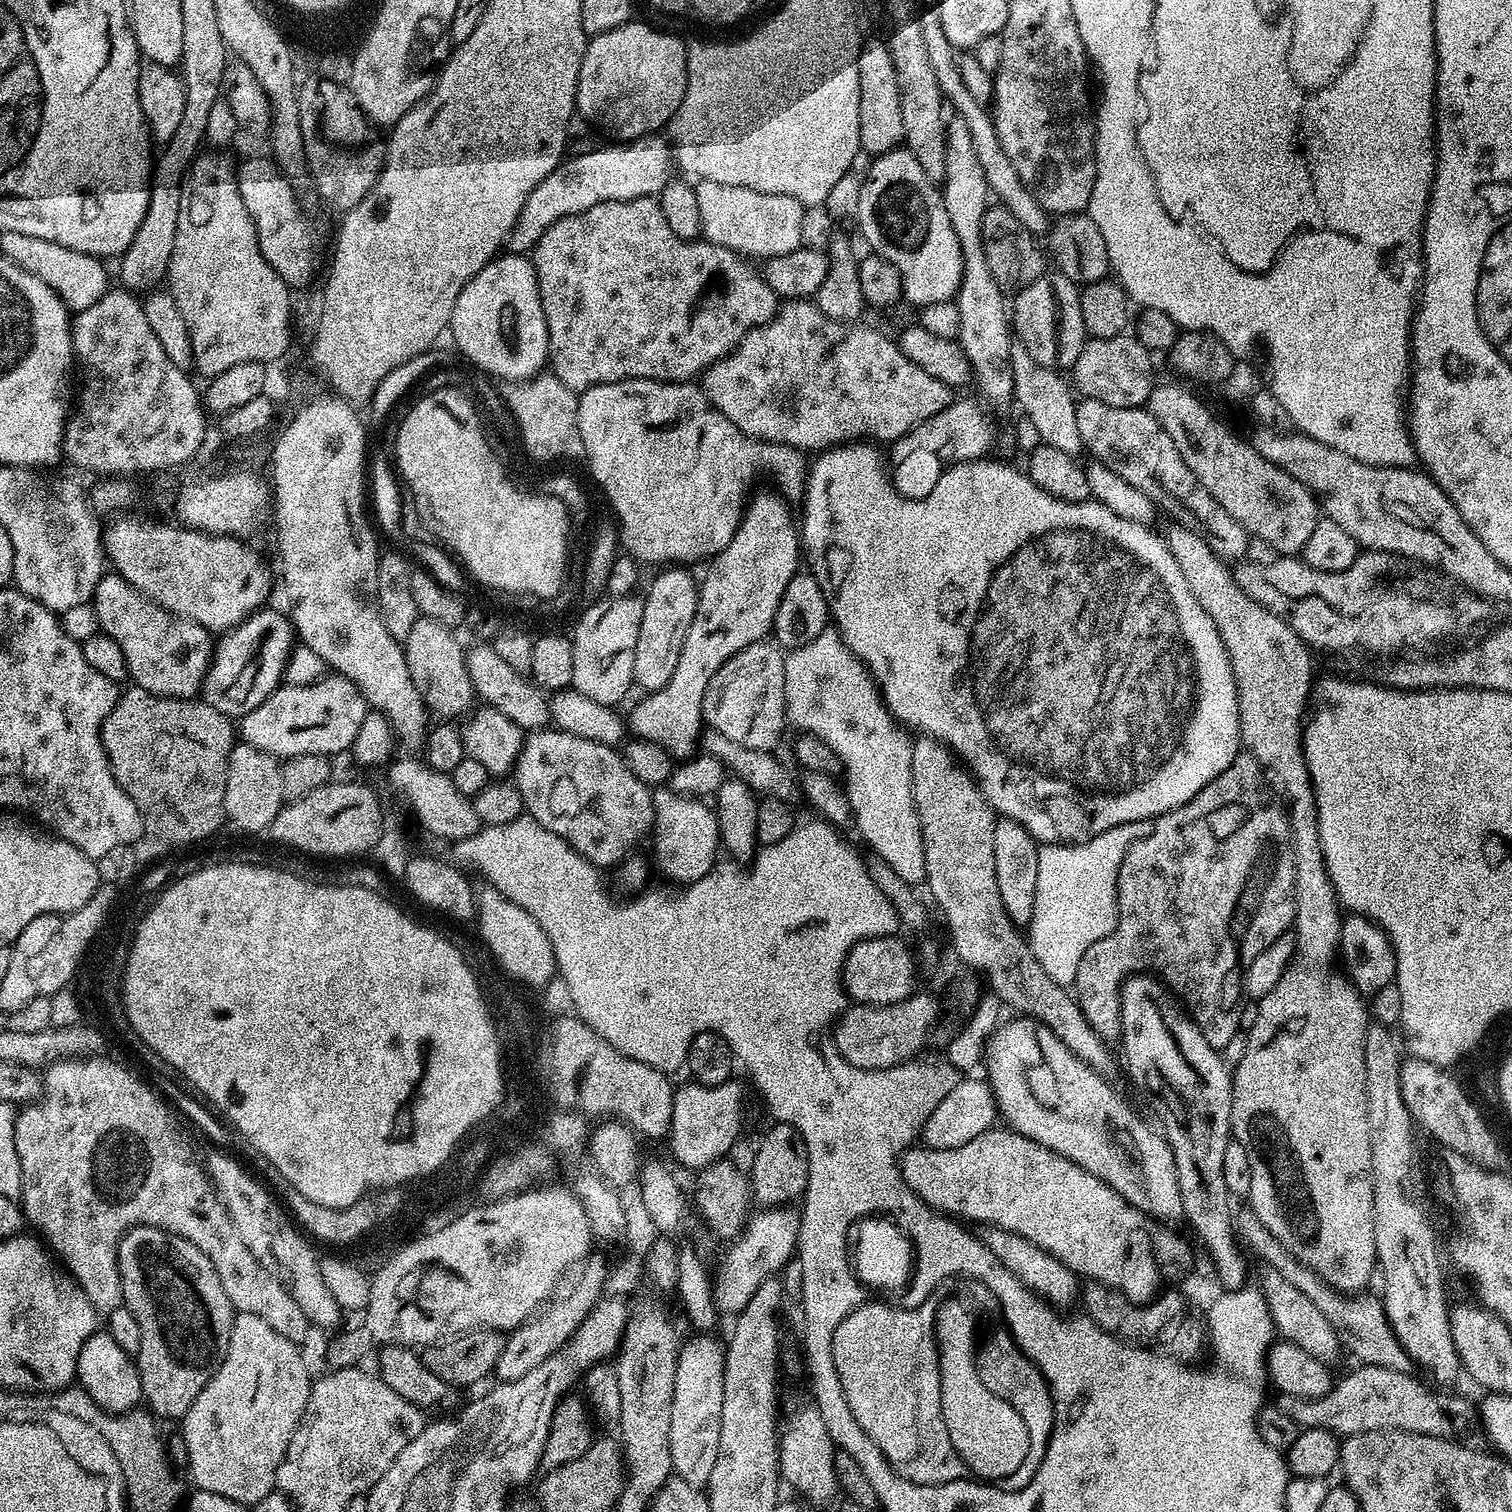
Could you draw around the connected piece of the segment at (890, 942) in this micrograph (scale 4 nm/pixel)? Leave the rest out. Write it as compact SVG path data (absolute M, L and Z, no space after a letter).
M899 935L882 936L874 940L859 940L848 951L844 963L842 983L844 991L857 1004L896 1004L913 995L916 984L918 960Z

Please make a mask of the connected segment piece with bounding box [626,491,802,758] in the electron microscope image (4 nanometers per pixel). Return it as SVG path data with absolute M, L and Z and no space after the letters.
M775 491L772 492L760 492L757 496L755 493L747 501L734 538L730 538L728 545L719 554L711 557L707 565L708 573L704 580L702 576L698 584L700 597L694 622L690 622L690 630L686 630L686 642L682 646L674 678L670 678L670 682L666 682L662 690L647 693L643 697L645 700L638 701L633 706L632 713L626 716L626 724L633 737L662 746L673 758L688 758L697 751L704 724L704 695L714 674L718 674L720 667L734 654L738 654L746 646L761 643L767 637L764 635L773 631L775 614L783 592L792 576L798 572L796 563L801 563L802 560L802 537L798 524L795 519L792 521L789 501Z

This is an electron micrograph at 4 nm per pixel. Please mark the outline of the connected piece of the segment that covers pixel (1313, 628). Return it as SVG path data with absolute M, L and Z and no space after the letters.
M1361 551L1355 562L1341 572L1314 570L1300 558L1278 558L1274 562L1270 562L1270 566L1261 566L1251 562L1241 563L1235 569L1234 575L1240 589L1250 598L1254 598L1254 602L1258 602L1269 608L1274 614L1278 614L1278 618L1285 620L1302 637L1309 649L1321 648L1324 652L1373 652L1376 656L1388 656L1391 652L1398 651L1399 648L1420 648L1423 644L1436 644L1439 640L1464 640L1467 636L1473 635L1472 637L1475 637L1477 635L1475 632L1488 620L1488 608L1490 608L1489 601L1485 600L1484 597L1477 596L1468 588L1463 588L1461 584L1456 583L1443 572L1438 572L1434 568L1425 568L1423 564L1406 560L1403 556L1396 556L1393 552Z

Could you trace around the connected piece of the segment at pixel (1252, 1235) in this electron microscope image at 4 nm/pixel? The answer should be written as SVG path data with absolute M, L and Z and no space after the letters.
M1244 1210L1241 1216L1239 1213L1238 1232L1245 1241L1248 1239L1252 1243L1253 1250L1268 1263L1269 1269L1282 1274L1282 1278L1286 1282L1290 1282L1296 1290L1302 1290L1302 1294L1306 1294L1306 1298L1310 1298L1310 1302L1314 1302L1314 1306L1318 1306L1318 1310L1322 1310L1326 1320L1334 1326L1334 1330L1340 1336L1341 1345L1347 1351L1349 1348L1360 1359L1357 1361L1361 1365L1373 1364L1382 1366L1386 1370L1398 1370L1399 1372L1405 1371L1409 1367L1408 1353L1400 1345L1386 1318L1384 1302L1379 1295L1345 1294L1330 1287L1323 1278L1314 1274L1314 1270L1297 1262L1286 1250L1286 1246L1282 1246L1282 1242L1278 1242L1278 1238L1274 1238L1274 1234L1270 1234L1270 1230L1266 1230L1264 1223L1251 1210Z

